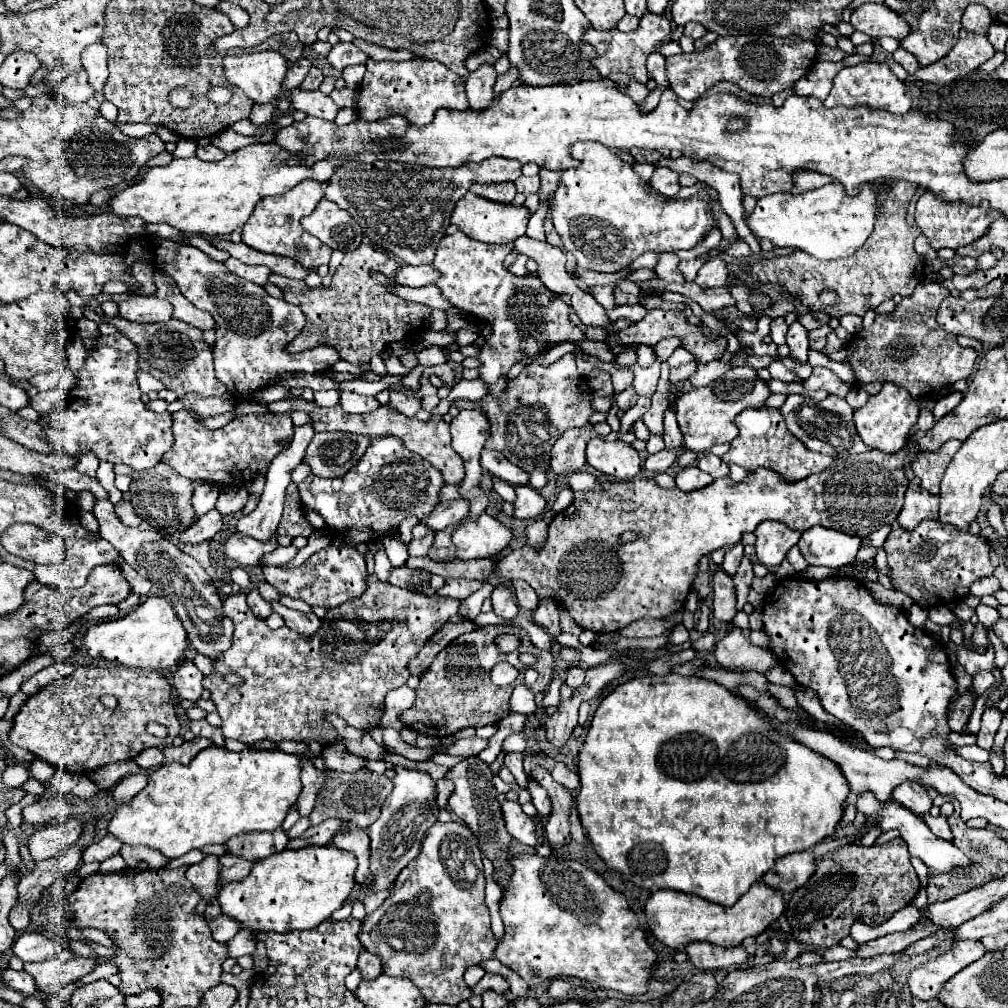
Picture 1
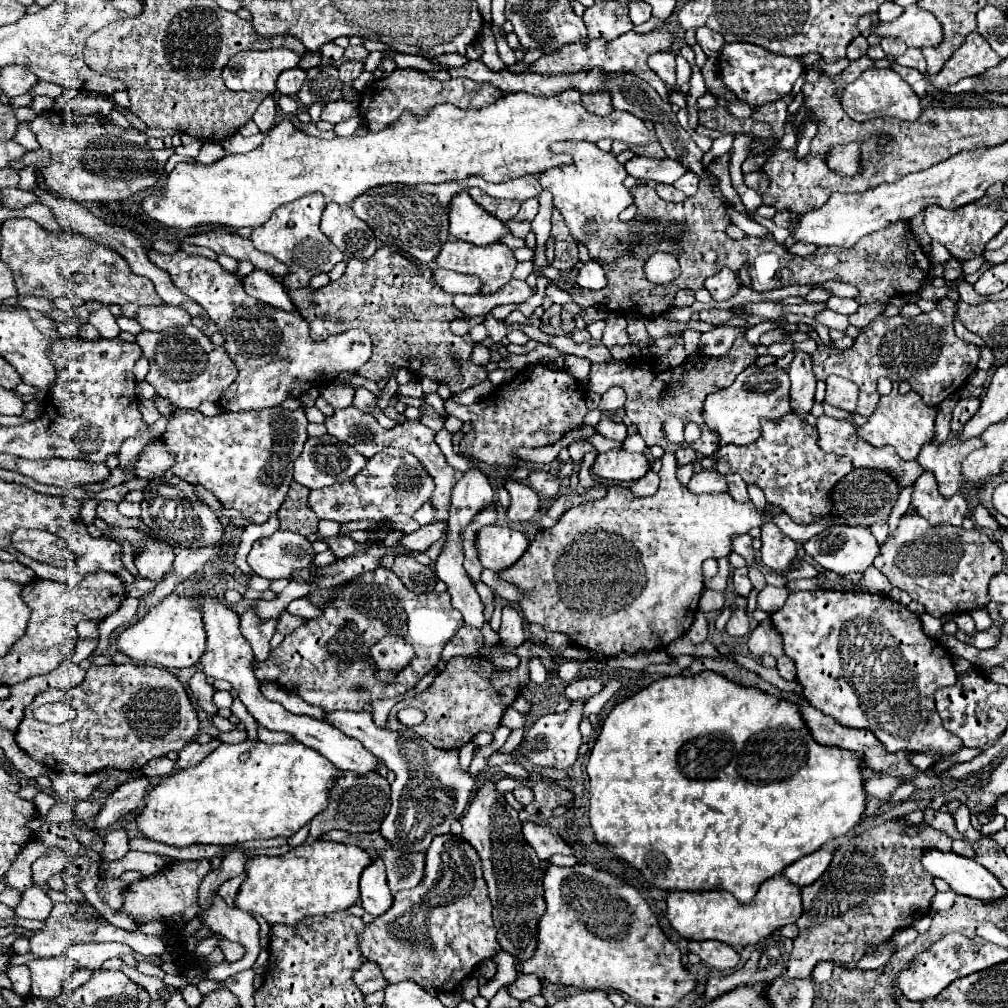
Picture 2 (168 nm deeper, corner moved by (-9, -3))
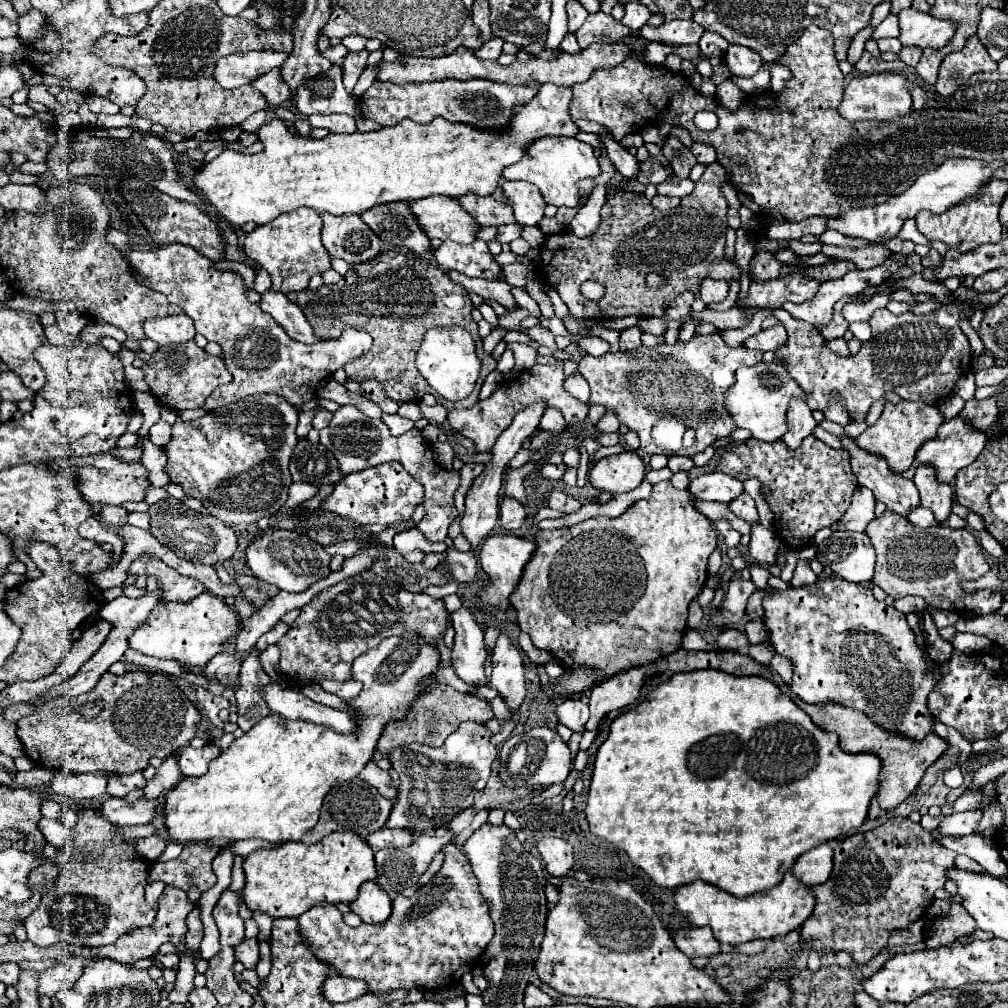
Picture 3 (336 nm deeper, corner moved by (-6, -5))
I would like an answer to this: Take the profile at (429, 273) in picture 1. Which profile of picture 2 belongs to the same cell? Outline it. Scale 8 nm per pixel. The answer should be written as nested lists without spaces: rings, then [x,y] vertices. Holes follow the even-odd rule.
[[[438,268],[434,272],[434,278],[448,294],[478,294],[478,288],[482,288],[482,282],[478,280],[478,276],[458,274],[454,270]]]

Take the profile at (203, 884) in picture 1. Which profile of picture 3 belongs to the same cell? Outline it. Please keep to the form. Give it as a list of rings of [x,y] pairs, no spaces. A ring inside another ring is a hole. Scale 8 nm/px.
[[[245,938],[245,942],[235,946],[235,958],[249,970],[253,970],[259,960],[259,946],[257,944],[259,944],[257,938]]]

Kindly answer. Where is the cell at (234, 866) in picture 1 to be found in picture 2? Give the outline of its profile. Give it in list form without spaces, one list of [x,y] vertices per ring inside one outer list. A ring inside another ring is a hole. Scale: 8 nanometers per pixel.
[[[242,874],[242,876],[236,876],[236,878],[232,878],[232,880],[226,880],[222,886],[220,886],[220,890],[218,890],[218,896],[222,896],[222,900],[232,908],[234,906],[234,900],[236,900],[236,894],[238,894],[238,890],[240,890],[240,884],[246,880],[246,874]]]

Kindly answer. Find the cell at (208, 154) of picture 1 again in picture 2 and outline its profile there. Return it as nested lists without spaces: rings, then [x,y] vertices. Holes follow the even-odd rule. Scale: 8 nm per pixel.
[[[204,142],[202,144],[202,150],[200,150],[200,154],[198,154],[198,162],[200,164],[212,164],[212,162],[216,162],[216,160],[220,160],[222,156],[226,156],[226,152],[224,152],[224,148],[218,144],[218,142]]]

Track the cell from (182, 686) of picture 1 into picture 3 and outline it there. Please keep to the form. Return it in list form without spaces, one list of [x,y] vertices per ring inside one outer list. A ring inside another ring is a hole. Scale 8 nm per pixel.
[[[197,686],[197,704],[201,708],[201,712],[219,728],[223,728],[223,720],[219,718],[219,710],[229,708],[229,700],[223,696],[213,696],[207,688]]]

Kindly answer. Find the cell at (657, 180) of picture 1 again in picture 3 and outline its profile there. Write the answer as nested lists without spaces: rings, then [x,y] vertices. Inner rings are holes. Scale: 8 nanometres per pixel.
[[[657,194],[657,196],[651,200],[651,204],[653,204],[655,208],[659,208],[659,210],[671,210],[671,208],[675,208],[679,202],[681,202],[679,198],[669,198],[669,196],[661,196],[661,194]]]

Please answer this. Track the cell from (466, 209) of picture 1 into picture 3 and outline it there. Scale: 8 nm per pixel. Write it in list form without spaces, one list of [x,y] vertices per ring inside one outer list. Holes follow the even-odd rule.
[[[427,196],[413,202],[411,210],[419,218],[423,230],[427,230],[429,238],[471,244],[481,230],[479,222],[461,206],[457,198]]]

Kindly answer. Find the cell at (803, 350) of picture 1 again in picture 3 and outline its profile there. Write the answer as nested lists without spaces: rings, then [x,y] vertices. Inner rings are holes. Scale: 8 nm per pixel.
[[[791,398],[789,410],[787,410],[787,426],[789,426],[789,430],[783,436],[783,442],[789,448],[797,448],[801,444],[801,440],[813,432],[817,422],[811,416],[811,410],[809,410],[805,400]]]

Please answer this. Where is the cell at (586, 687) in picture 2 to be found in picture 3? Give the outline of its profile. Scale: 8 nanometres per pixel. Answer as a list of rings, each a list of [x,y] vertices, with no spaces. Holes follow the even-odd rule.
[[[583,694],[565,696],[557,706],[557,718],[561,724],[571,728],[573,732],[585,732],[585,722],[589,718],[589,704]]]

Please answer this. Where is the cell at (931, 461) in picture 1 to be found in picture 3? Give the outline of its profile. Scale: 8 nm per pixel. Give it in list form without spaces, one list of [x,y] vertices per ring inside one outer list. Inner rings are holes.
[[[961,418],[947,420],[947,422],[943,422],[943,424],[939,426],[937,436],[935,436],[933,440],[927,440],[927,442],[919,448],[919,452],[917,452],[917,456],[915,456],[915,462],[911,464],[911,468],[905,471],[903,476],[907,479],[913,479],[915,470],[919,464],[929,464],[929,466],[935,468],[937,480],[947,484],[947,482],[951,482],[951,480],[955,478],[955,474],[957,474],[959,468],[969,466],[969,464],[979,456],[979,452],[985,448],[985,444],[987,444],[987,434],[977,432],[977,430],[971,430],[971,426],[967,426]]]

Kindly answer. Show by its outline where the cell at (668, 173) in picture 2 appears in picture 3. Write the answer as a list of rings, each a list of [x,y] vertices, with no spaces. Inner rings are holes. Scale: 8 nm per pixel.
[[[601,136],[601,142],[605,144],[607,156],[609,156],[611,162],[615,164],[615,168],[617,168],[625,178],[635,180],[635,178],[639,176],[639,172],[641,172],[639,160],[637,160],[629,150],[625,150],[619,142],[615,142],[615,140],[609,138],[609,136]]]

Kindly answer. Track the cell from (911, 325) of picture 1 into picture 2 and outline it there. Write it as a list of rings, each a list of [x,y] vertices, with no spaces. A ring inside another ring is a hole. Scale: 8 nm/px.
[[[940,300],[936,310],[922,312],[920,316],[906,318],[906,316],[876,316],[866,328],[862,328],[860,336],[854,340],[852,348],[838,350],[832,346],[826,346],[820,336],[810,330],[808,336],[818,344],[818,348],[810,354],[814,376],[816,380],[826,380],[828,376],[836,374],[850,382],[854,382],[860,388],[858,396],[858,408],[856,414],[870,416],[878,406],[878,390],[876,380],[880,376],[886,376],[890,380],[908,382],[916,394],[924,398],[924,404],[938,406],[946,396],[954,394],[958,388],[962,388],[968,380],[968,376],[976,370],[978,362],[978,346],[968,344],[960,340],[954,334],[954,312],[956,304],[952,300]]]

